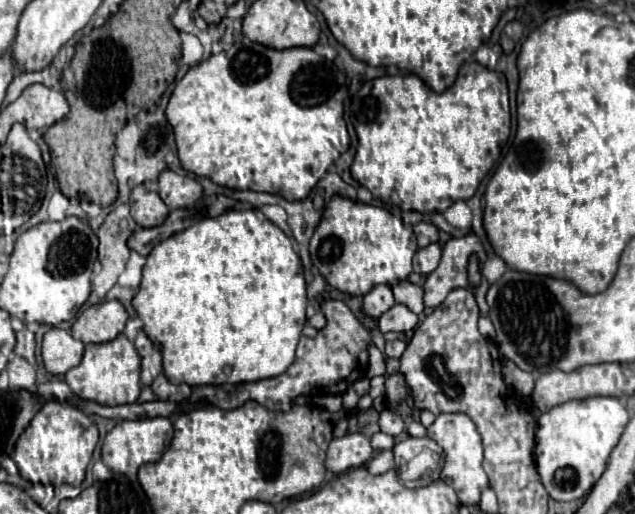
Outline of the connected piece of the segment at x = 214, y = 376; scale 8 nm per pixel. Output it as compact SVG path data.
M231 209L219 217L201 219L197 225L193 225L181 233L175 233L171 239L157 243L153 247L153 251L149 253L147 263L143 267L143 279L141 279L139 291L133 299L133 307L139 315L139 319L143 321L143 329L147 333L147 337L159 347L159 351L163 355L163 373L171 383L175 383L175 385L187 383L191 387L221 385L221 383L247 383L247 381L259 381L259 379L269 379L269 377L281 375L293 363L297 341L299 341L301 331L307 321L307 317L305 317L307 283L305 283L301 259L295 253L291 239L275 223L271 223L259 209L247 209L247 211Z

